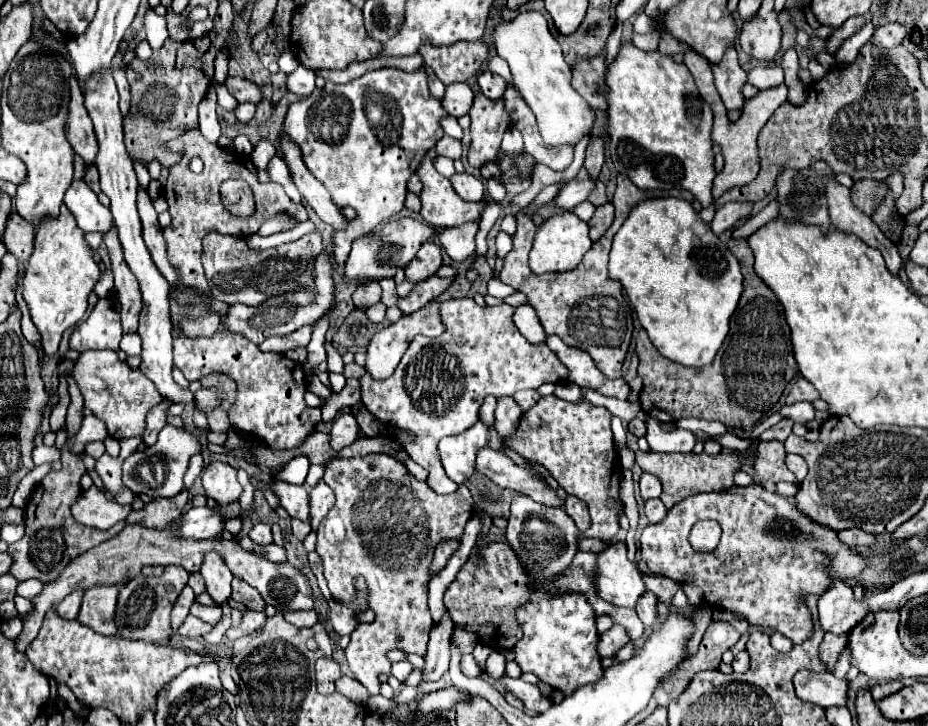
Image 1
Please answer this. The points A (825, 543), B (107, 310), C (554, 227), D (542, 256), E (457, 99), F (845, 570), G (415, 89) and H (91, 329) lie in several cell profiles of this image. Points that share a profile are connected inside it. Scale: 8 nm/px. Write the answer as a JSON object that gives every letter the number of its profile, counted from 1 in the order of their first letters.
{"A":1,"B":2,"C":3,"D":3,"E":4,"F":1,"G":5,"H":2}

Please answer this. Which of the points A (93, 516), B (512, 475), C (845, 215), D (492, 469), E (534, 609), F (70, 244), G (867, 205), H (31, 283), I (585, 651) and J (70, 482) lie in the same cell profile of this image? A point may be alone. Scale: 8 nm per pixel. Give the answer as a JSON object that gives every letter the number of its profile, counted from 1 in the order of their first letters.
{"A":1,"B":2,"C":3,"D":2,"E":4,"F":5,"G":6,"H":5,"I":4,"J":7}

